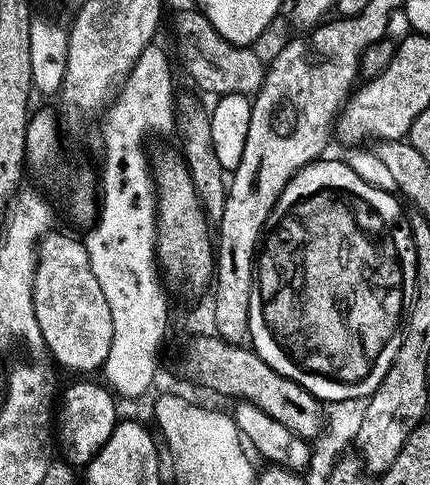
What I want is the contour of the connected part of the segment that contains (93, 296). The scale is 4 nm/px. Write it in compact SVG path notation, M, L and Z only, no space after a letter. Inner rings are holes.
M51 231L38 242L38 266L36 267L36 275L34 276L34 306L36 307L36 323L40 323L40 331L42 332L43 346L48 350L49 356L53 358L59 366L63 365L66 369L71 369L74 373L82 373L78 375L90 375L90 372L101 370L102 365L108 359L108 347L112 347L112 311L108 307L104 291L101 290L100 283L96 279L96 275L92 271L92 263L89 262L88 251L85 250L83 242L77 237L69 237L66 233L58 233L59 231Z

